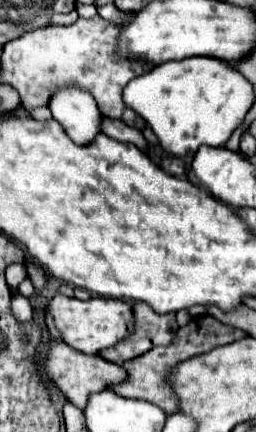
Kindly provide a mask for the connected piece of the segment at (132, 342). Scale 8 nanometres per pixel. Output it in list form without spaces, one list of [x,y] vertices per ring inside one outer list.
[[[133,305],[133,317],[135,317],[135,329],[133,333],[119,341],[117,345],[103,349],[99,355],[107,361],[113,361],[117,365],[135,359],[149,349],[157,345],[169,345],[173,339],[173,331],[179,329],[175,321],[175,313],[159,315],[153,309],[147,309],[147,305]]]

